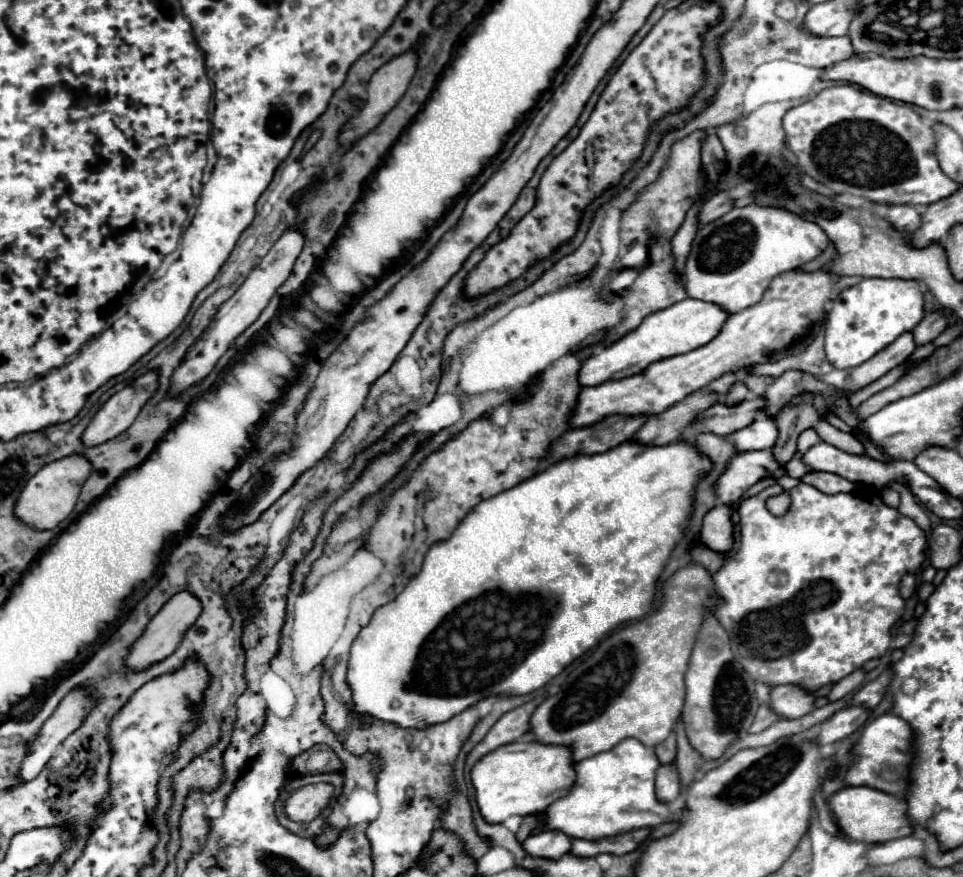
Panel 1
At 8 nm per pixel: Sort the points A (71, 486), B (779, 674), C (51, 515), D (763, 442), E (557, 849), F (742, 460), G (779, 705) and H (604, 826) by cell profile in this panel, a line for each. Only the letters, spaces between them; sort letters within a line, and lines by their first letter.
A C
B
D
E
F
G
H

